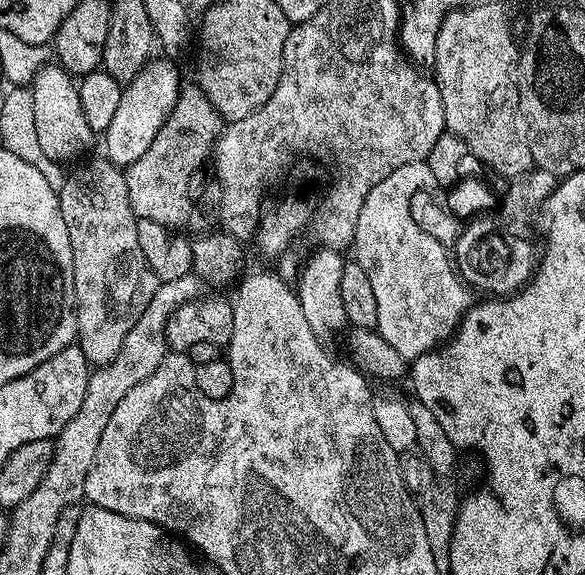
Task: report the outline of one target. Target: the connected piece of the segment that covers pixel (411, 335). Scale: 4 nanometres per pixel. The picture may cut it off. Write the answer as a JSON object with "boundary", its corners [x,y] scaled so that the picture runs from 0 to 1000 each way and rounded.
{"boundary":[[[726,280],[685,287],[631,329],[610,377],[603,424],[605,456],[624,468],[644,523],[639,574],[697,628],[769,590],[788,550],[809,530],[807,501],[774,463],[773,445],[766,431],[757,431],[752,410],[726,405],[706,384],[701,350],[716,330],[718,301],[735,303]]]}

